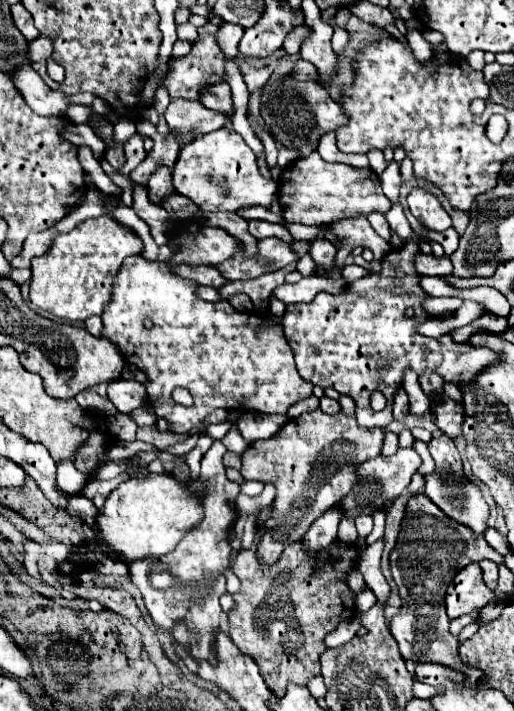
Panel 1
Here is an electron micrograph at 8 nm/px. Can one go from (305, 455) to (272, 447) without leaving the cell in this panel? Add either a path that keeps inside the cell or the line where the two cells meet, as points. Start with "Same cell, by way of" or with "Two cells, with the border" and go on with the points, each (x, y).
Same cell, by way of (289, 443)

